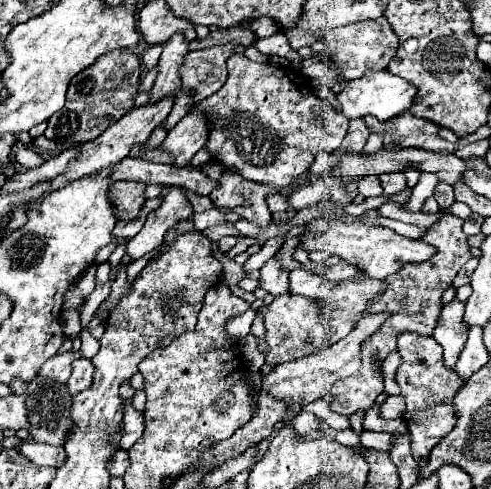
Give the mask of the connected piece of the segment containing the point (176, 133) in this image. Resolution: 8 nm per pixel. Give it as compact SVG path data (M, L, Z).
M190 113L184 119L176 123L174 129L168 131L164 143L160 145L162 151L170 151L174 155L176 167L188 165L196 151L200 151L206 145L208 139L208 127L200 113Z

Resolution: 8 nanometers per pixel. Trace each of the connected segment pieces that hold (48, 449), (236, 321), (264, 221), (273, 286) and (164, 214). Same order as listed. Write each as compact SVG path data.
M22 443L20 451L34 461L36 465L50 465L50 467L60 467L64 463L64 449L54 447L54 445L42 445L42 443Z
M248 309L242 315L234 315L234 319L226 321L226 335L230 335L230 339L234 339L234 341L246 337L250 333L254 317L256 317L254 309Z
M224 171L218 179L218 189L210 193L210 199L218 207L230 207L240 217L256 223L258 227L270 225L266 197L276 193L274 187L244 179L236 171Z
M274 257L268 259L266 265L260 269L260 287L272 295L288 291L288 271L282 269Z
M172 189L164 197L164 205L150 211L140 233L126 241L126 255L136 261L146 253L158 249L164 243L164 233L176 223L192 213L192 205L180 189Z

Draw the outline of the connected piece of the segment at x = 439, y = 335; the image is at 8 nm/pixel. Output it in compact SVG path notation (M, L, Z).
M454 299L442 309L438 317L438 325L432 335L444 349L444 365L448 369L454 369L454 363L458 363L458 355L466 343L462 315L464 315L464 303Z

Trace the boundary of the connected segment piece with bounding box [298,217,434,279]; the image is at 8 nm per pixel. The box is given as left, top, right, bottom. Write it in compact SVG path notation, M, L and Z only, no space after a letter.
M326 217L314 219L308 223L304 233L300 235L300 249L304 251L328 251L334 255L340 255L348 263L354 263L358 271L366 271L366 275L374 279L386 279L388 275L396 273L402 265L406 263L420 263L426 261L434 255L434 247L424 243L422 239L408 239L398 233L394 233L388 227L374 227L366 223L340 223L340 221L330 221Z

